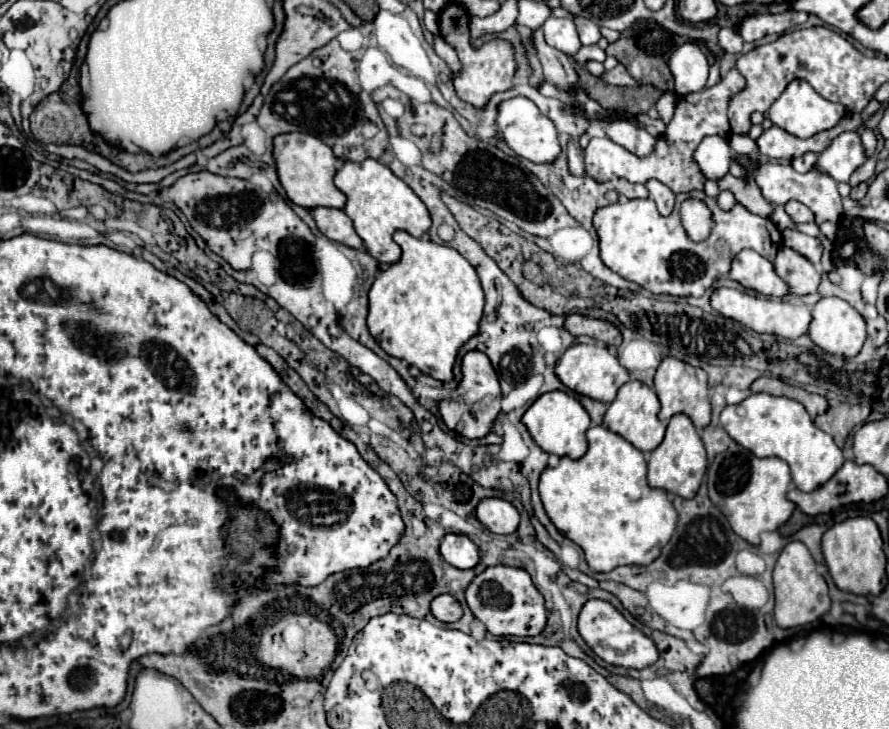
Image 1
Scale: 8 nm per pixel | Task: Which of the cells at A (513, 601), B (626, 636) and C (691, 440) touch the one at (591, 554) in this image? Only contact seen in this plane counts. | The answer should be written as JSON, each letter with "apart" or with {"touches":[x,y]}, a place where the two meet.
{"A":"apart","B":"apart","C":{"touches":[649,484]}}

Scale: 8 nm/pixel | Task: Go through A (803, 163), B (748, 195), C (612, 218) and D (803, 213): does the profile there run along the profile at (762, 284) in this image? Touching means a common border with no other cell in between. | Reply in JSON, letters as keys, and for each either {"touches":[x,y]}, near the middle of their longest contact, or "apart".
{"A":"apart","B":"apart","C":{"touches":[752,250]},"D":"apart"}

